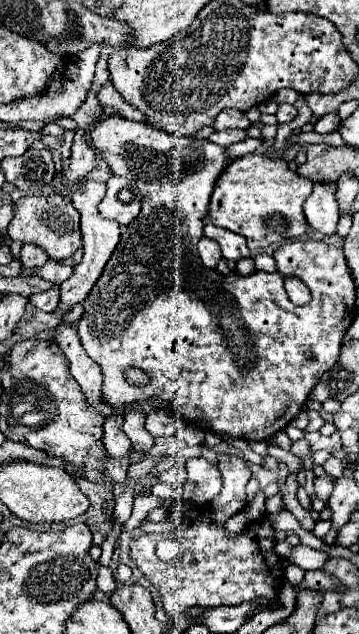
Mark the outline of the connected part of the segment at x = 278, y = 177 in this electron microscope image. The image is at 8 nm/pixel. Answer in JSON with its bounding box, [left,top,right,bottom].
[209,98,313,250]

